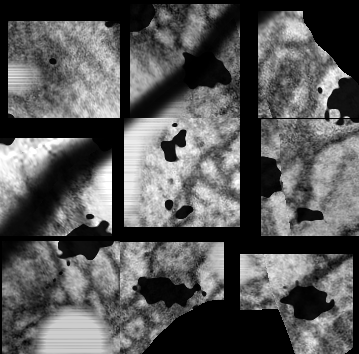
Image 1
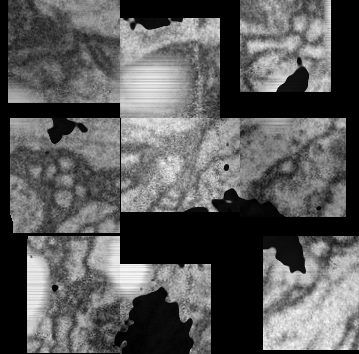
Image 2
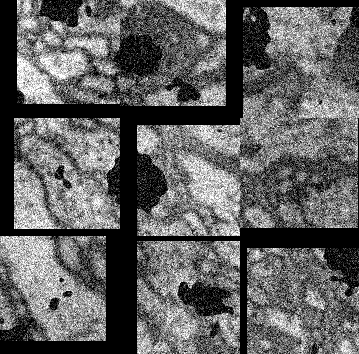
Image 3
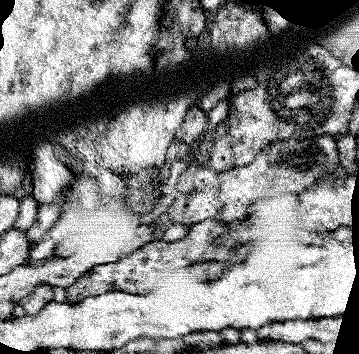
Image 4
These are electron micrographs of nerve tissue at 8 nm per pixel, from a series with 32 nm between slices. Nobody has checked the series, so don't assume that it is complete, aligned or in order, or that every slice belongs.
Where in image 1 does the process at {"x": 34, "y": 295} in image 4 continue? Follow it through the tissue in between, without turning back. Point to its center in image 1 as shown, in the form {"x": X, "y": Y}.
{"x": 138, "y": 328}

